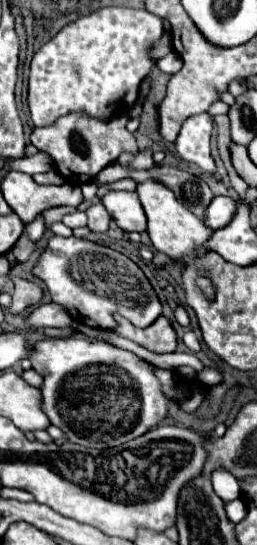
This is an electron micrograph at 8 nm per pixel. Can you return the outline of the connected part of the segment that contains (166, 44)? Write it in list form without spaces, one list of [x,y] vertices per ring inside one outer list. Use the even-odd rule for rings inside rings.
[[[165,33],[165,35],[163,35],[163,39],[155,45],[155,49],[153,49],[153,53],[151,53],[151,55],[153,55],[155,59],[161,59],[161,57],[163,57],[163,55],[167,55],[169,51],[173,51],[171,35],[169,35],[169,33]]]

